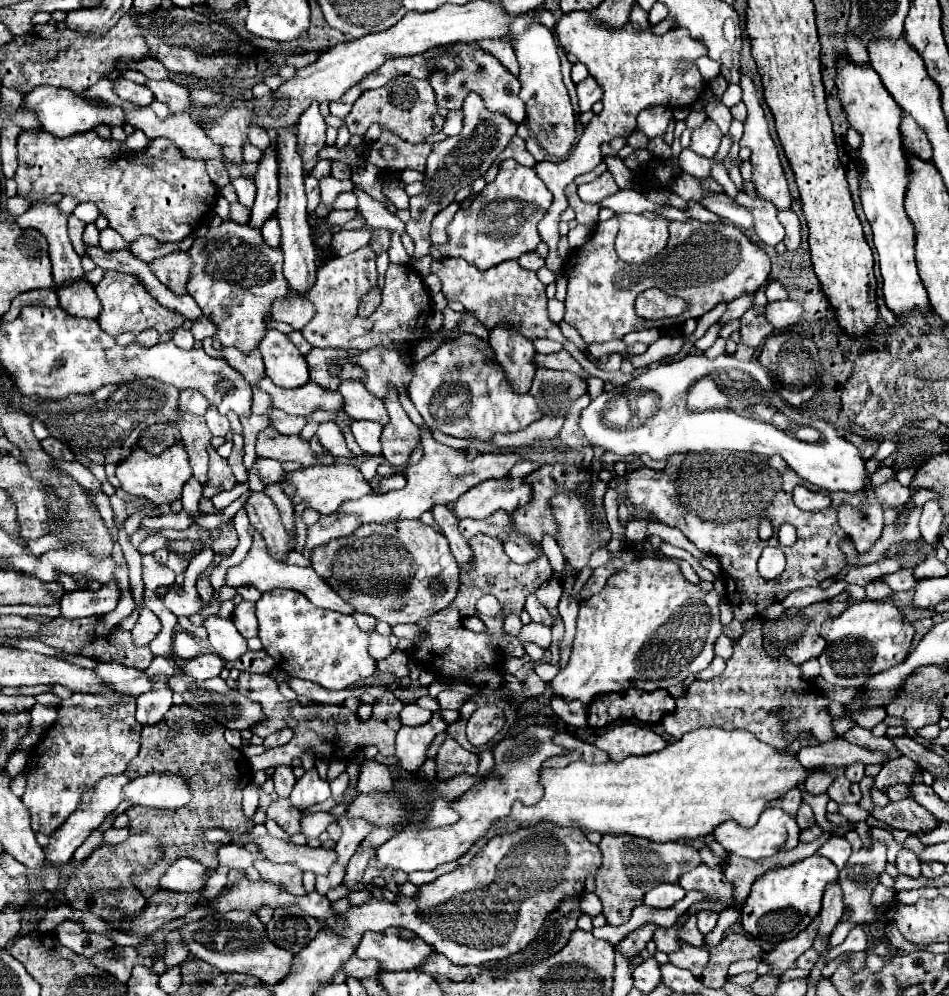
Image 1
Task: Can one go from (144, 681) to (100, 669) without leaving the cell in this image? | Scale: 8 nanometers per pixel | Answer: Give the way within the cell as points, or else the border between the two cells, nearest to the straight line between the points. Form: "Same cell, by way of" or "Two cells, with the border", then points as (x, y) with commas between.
Same cell, by way of (137, 684)

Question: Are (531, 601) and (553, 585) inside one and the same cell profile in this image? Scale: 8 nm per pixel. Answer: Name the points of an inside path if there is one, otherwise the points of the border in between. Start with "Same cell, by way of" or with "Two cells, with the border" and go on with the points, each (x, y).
Two cells, with the border (535, 593), (535, 595), (538, 597), (538, 600), (548, 609), (548, 612), (552, 615), (553, 621)

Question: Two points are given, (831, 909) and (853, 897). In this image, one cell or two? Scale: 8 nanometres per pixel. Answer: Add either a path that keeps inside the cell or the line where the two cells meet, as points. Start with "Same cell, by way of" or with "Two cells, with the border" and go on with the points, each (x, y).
Two cells, with the border (839, 883), (841, 886), (842, 902), (844, 903), (845, 911)

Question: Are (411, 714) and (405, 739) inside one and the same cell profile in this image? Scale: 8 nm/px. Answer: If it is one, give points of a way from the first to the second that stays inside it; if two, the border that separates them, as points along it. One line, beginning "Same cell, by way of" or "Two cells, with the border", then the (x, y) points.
Two cells, with the border (403, 726), (414, 727), (420, 726), (420, 724), (426, 724), (426, 722), (429, 722), (432, 719), (432, 716), (434, 716), (434, 712)

